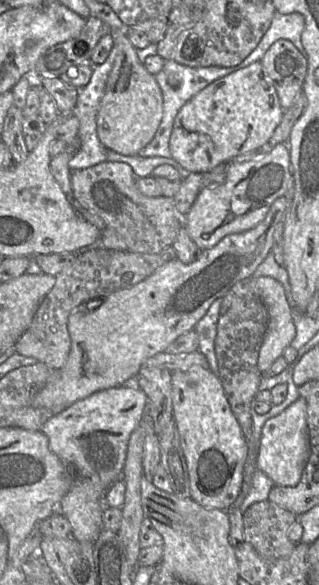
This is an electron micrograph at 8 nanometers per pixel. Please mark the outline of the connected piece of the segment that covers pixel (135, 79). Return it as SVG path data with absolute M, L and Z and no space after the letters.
M112 28L111 36L118 54L108 75L97 113L97 135L107 148L123 155L138 155L154 137L163 117L161 89L140 61L125 30Z

